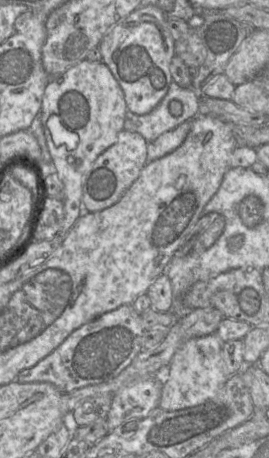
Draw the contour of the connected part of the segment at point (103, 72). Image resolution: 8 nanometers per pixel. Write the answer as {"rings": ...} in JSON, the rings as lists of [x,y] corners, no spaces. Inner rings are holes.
{"rings":[[[85,59],[62,75],[51,78],[47,84],[41,122],[48,150],[65,186],[65,219],[61,234],[67,234],[80,216],[90,213],[82,203],[83,176],[97,157],[116,142],[118,134],[124,130],[127,111],[124,92],[103,61]]]}

